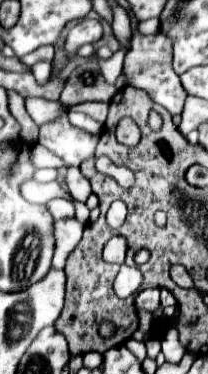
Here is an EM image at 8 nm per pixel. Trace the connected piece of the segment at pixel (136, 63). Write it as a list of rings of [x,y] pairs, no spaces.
[[[131,18],[131,30],[133,32],[132,44],[123,65],[123,73],[127,76],[126,85],[147,90],[149,96],[157,104],[167,108],[171,114],[181,114],[187,92],[183,90],[179,76],[175,74],[175,70],[171,66],[171,40],[167,40],[167,36],[161,36],[161,34],[155,34],[155,38],[141,36],[137,22],[133,18]]]

